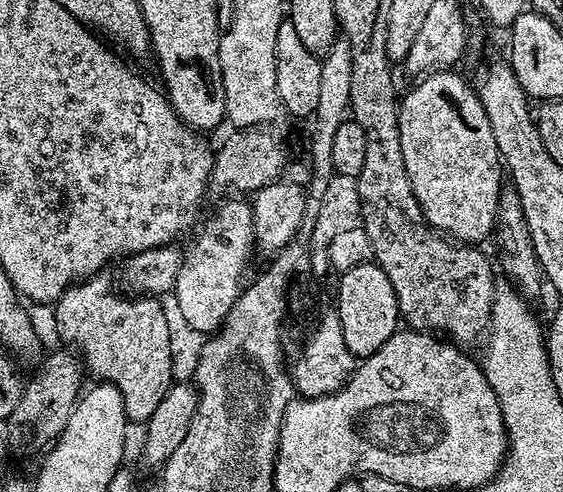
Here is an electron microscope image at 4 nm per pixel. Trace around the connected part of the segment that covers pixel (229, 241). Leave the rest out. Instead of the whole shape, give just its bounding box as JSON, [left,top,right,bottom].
[173,203,256,332]

